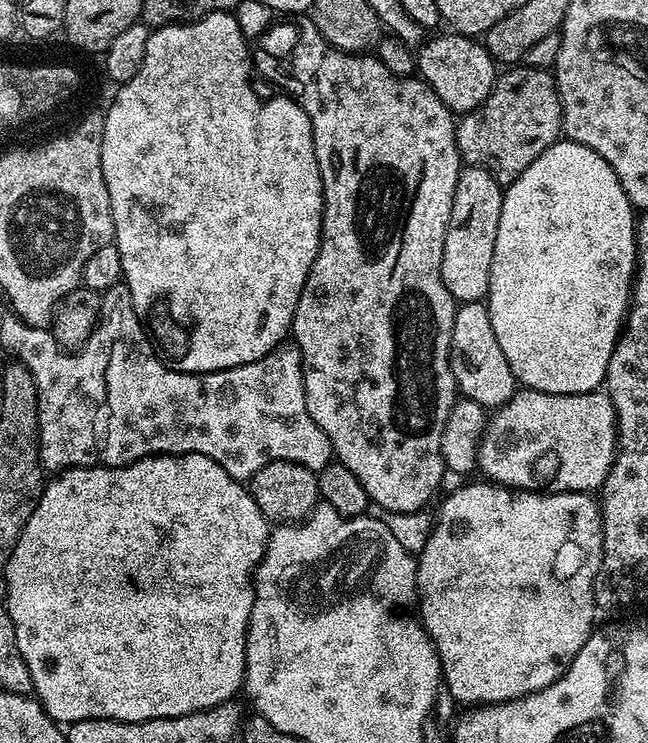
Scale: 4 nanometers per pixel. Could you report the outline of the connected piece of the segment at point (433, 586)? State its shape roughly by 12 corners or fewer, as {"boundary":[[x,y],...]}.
{"boundary":[[465,483],[418,553],[464,706],[558,682],[594,631],[587,492]]}

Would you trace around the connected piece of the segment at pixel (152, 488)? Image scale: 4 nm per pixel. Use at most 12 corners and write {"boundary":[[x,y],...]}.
{"boundary":[[202,454],[65,468],[2,580],[53,720],[244,686],[270,522]]}

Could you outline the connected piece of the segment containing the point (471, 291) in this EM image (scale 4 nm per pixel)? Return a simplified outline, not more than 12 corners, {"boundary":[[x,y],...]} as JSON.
{"boundary":[[465,167],[442,282],[460,304],[490,286],[504,188]]}

